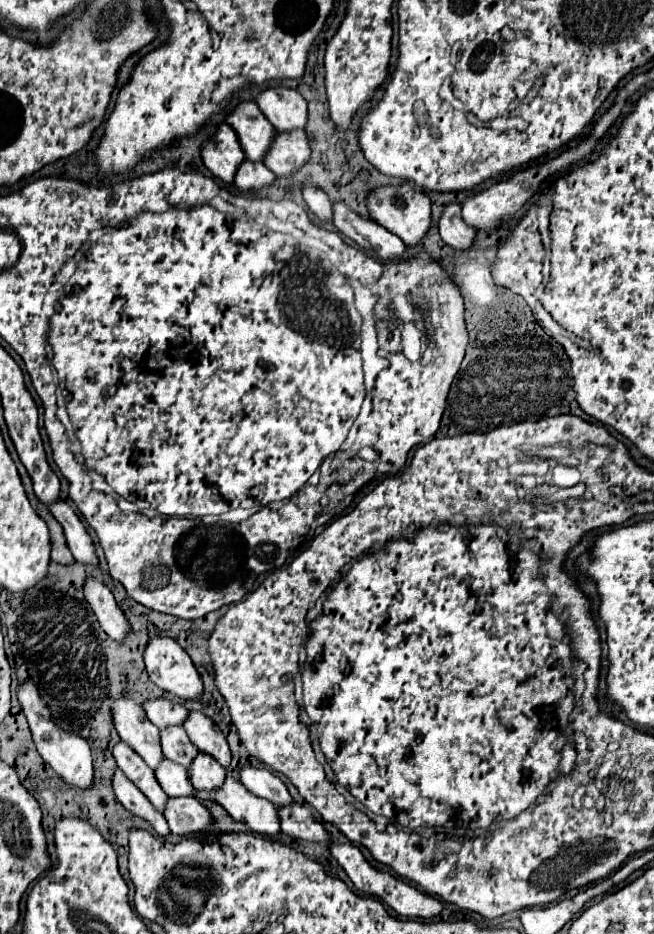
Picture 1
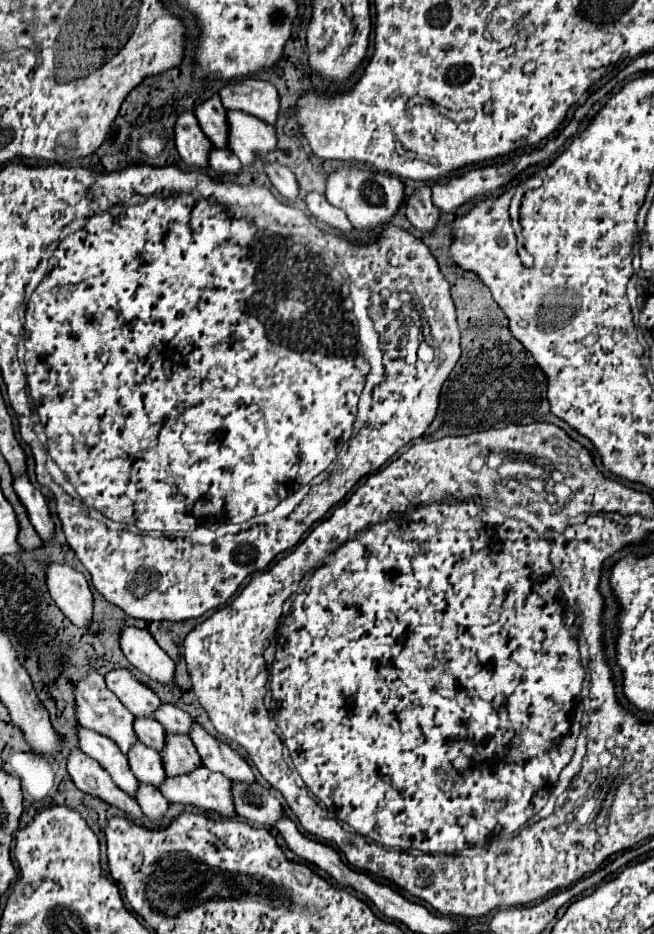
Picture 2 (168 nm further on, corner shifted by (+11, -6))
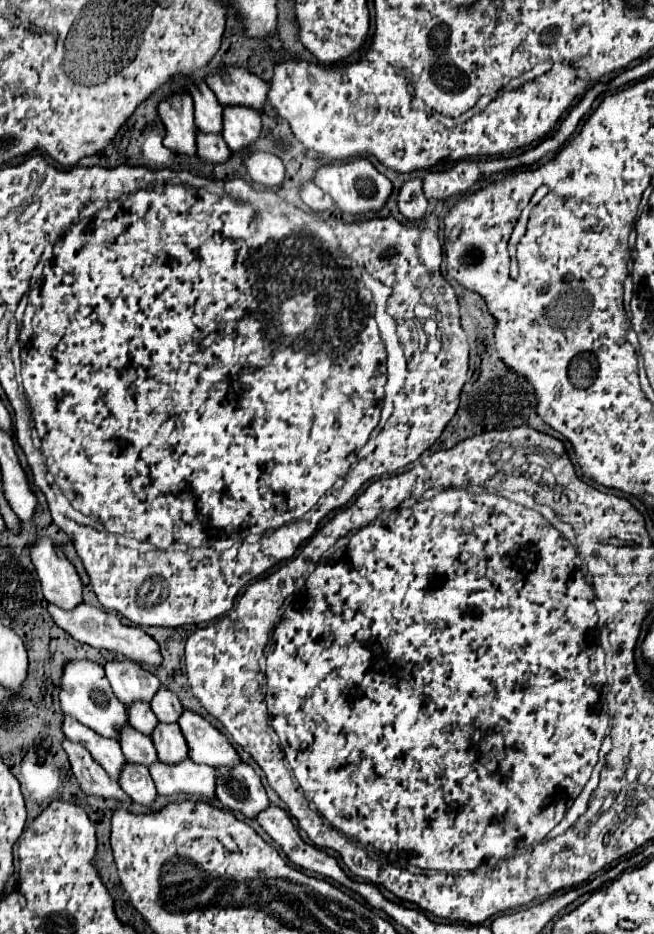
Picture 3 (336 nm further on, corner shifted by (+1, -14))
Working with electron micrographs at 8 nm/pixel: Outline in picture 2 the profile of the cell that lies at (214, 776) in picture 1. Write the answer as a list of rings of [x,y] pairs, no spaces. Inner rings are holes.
[[[165,733],[161,761],[167,775],[183,775],[185,771],[193,771],[193,767],[201,767],[193,741],[189,739],[189,735],[181,733]]]

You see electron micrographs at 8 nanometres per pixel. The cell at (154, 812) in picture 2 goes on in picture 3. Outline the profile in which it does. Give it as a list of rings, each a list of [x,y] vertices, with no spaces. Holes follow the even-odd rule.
[[[127,763],[125,769],[123,769],[123,773],[121,773],[119,785],[139,805],[151,807],[155,803],[155,799],[157,799],[155,783],[153,783],[147,767]]]

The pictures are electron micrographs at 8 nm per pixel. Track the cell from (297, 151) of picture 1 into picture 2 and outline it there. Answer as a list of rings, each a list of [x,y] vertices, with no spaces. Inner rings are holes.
[[[227,111],[229,151],[233,151],[243,165],[261,161],[277,145],[275,127],[243,111]]]

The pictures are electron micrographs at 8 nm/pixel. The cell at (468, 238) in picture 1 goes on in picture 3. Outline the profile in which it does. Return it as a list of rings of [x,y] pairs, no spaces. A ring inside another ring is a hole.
[[[419,179],[407,181],[397,195],[397,205],[399,205],[399,211],[407,219],[411,219],[411,221],[423,219],[429,213],[429,201],[423,193],[423,181],[419,181]]]

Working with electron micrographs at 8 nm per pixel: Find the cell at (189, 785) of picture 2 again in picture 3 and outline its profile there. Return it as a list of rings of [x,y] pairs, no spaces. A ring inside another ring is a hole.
[[[185,759],[177,765],[163,765],[161,761],[149,767],[159,795],[189,795],[193,799],[215,801],[217,775],[213,767],[197,765]]]

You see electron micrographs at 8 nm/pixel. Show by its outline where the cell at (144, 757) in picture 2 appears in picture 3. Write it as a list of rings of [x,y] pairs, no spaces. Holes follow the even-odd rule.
[[[125,727],[121,731],[121,749],[129,763],[143,763],[143,767],[149,767],[157,761],[155,745],[147,735],[141,735],[133,727]]]

